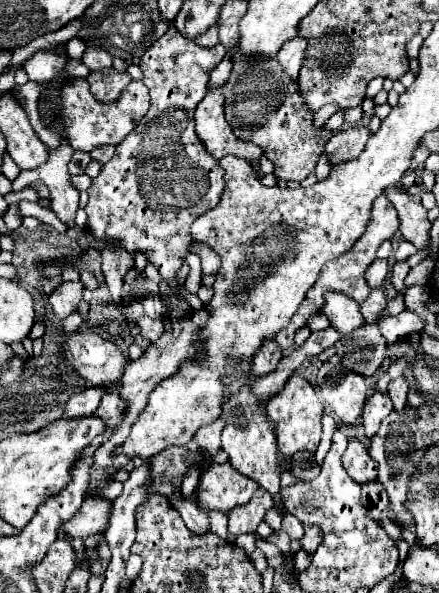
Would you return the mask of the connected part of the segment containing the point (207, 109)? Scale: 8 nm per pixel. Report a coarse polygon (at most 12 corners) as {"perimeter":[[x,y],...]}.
{"perimeter":[[222,89],[194,113],[196,135],[214,159],[256,165],[262,149],[238,141],[224,119]]}

